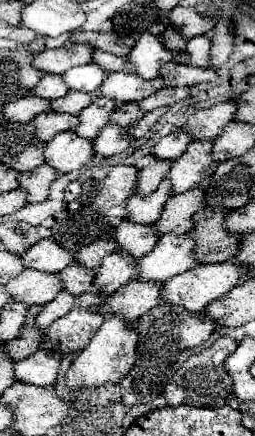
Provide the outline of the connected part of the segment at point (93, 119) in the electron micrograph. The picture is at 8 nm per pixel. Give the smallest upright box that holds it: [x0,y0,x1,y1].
[76,99,116,139]

